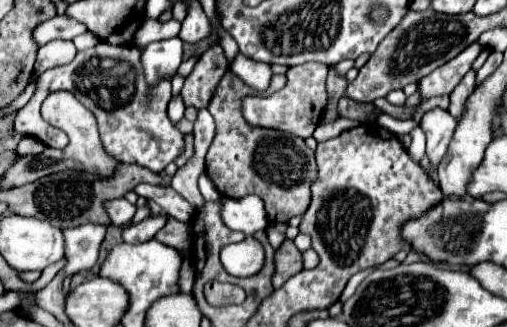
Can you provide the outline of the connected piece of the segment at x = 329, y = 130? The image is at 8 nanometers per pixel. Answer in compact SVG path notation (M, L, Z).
M338 118L336 122L330 122L330 124L320 124L316 130L314 130L314 138L318 140L318 142L324 142L324 140L330 140L330 138L334 138L334 136L338 136L338 134L342 134L344 130L350 130L354 124L350 122L350 120L346 120L346 118Z

